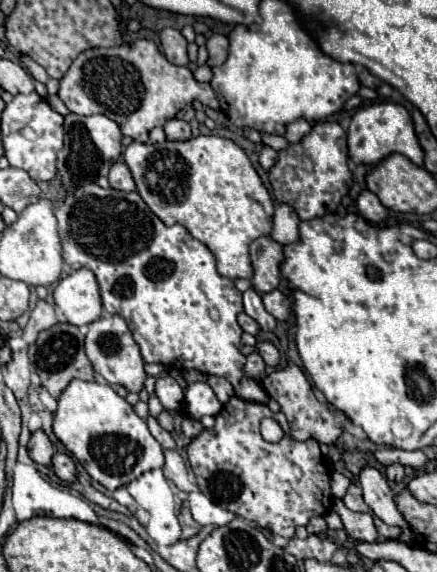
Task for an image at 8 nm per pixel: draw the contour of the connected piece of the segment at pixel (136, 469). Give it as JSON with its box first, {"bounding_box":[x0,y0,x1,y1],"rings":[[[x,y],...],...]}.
{"bounding_box":[54,381,164,491],"rings":[[[70,381],[68,389],[58,399],[58,411],[54,413],[54,435],[62,445],[84,465],[88,475],[114,491],[128,485],[144,471],[164,465],[164,453],[160,443],[148,431],[146,421],[142,421],[132,405],[122,399],[110,385]]]}

